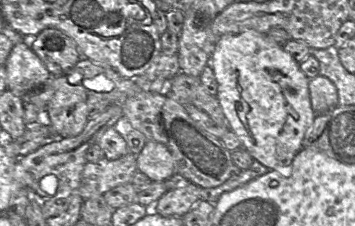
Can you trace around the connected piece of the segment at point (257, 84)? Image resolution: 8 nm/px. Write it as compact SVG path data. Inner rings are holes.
M248 30L239 34L222 35L211 55L209 66L214 71L217 81L216 98L228 121L229 130L238 136L243 148L254 160L270 170L283 171L303 148L305 134L317 116L311 104L309 79L301 71L300 63L271 40L268 34Z

